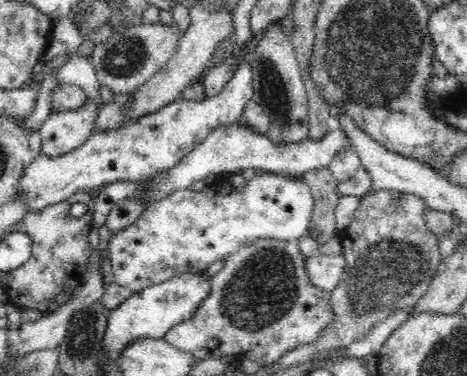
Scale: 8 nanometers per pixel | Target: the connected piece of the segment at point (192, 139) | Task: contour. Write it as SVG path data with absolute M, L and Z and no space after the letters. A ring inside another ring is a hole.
M246 60L214 96L195 101L179 96L160 111L142 115L112 131L94 132L72 151L58 157L40 154L22 173L16 192L24 194L29 212L66 202L81 191L101 188L112 182L148 180L159 171L173 168L218 126L239 124L244 107L253 99L252 68Z

